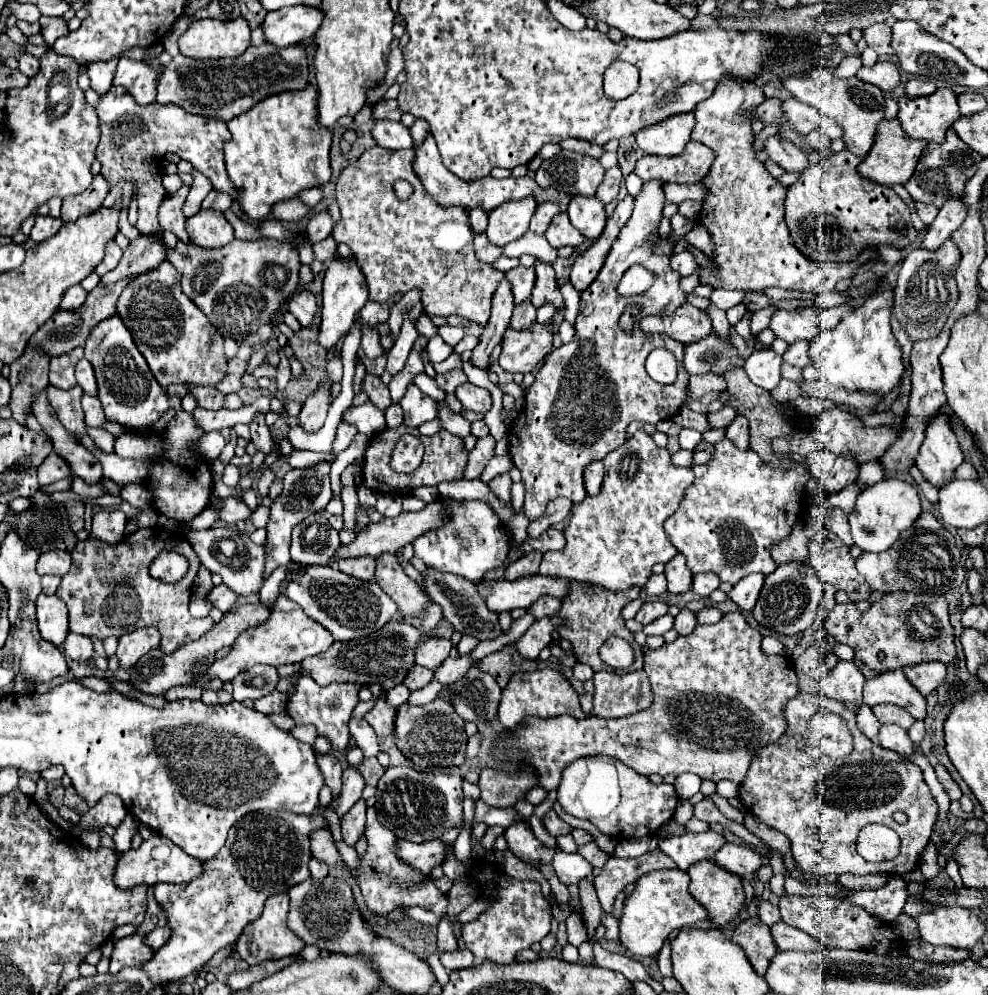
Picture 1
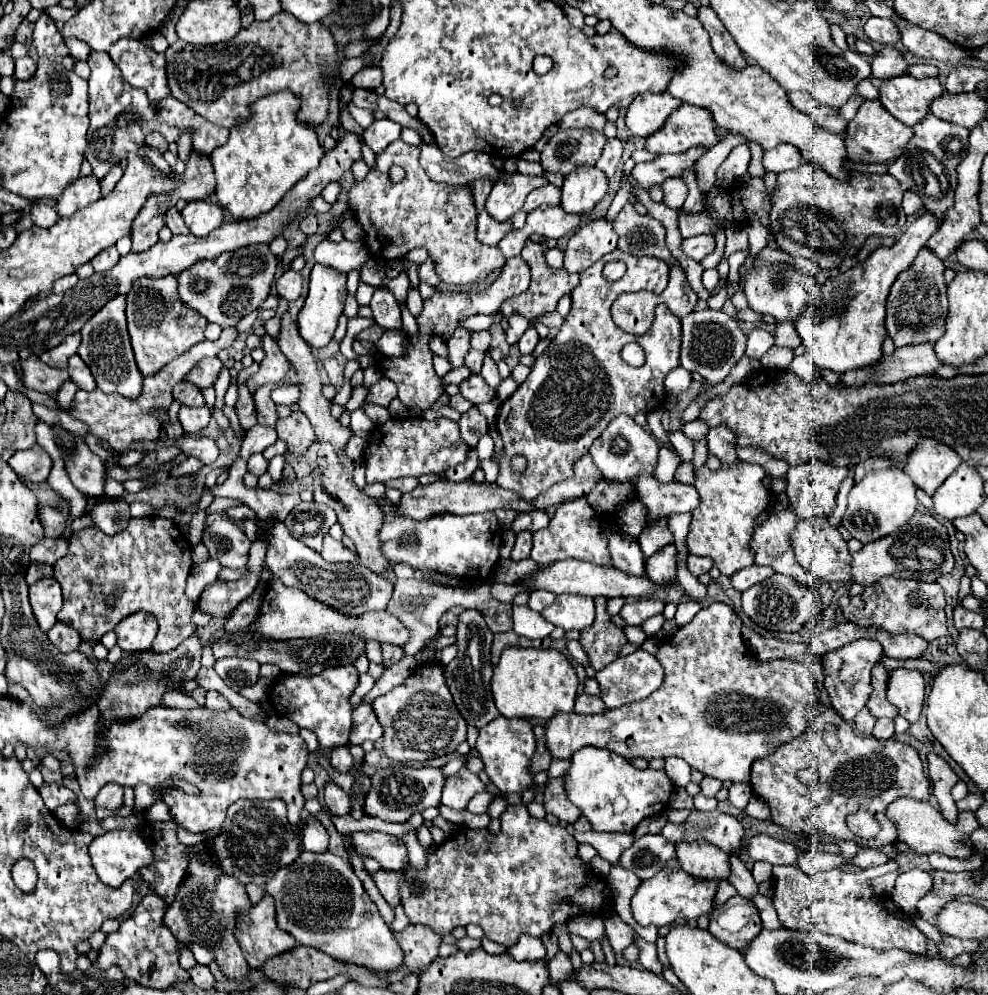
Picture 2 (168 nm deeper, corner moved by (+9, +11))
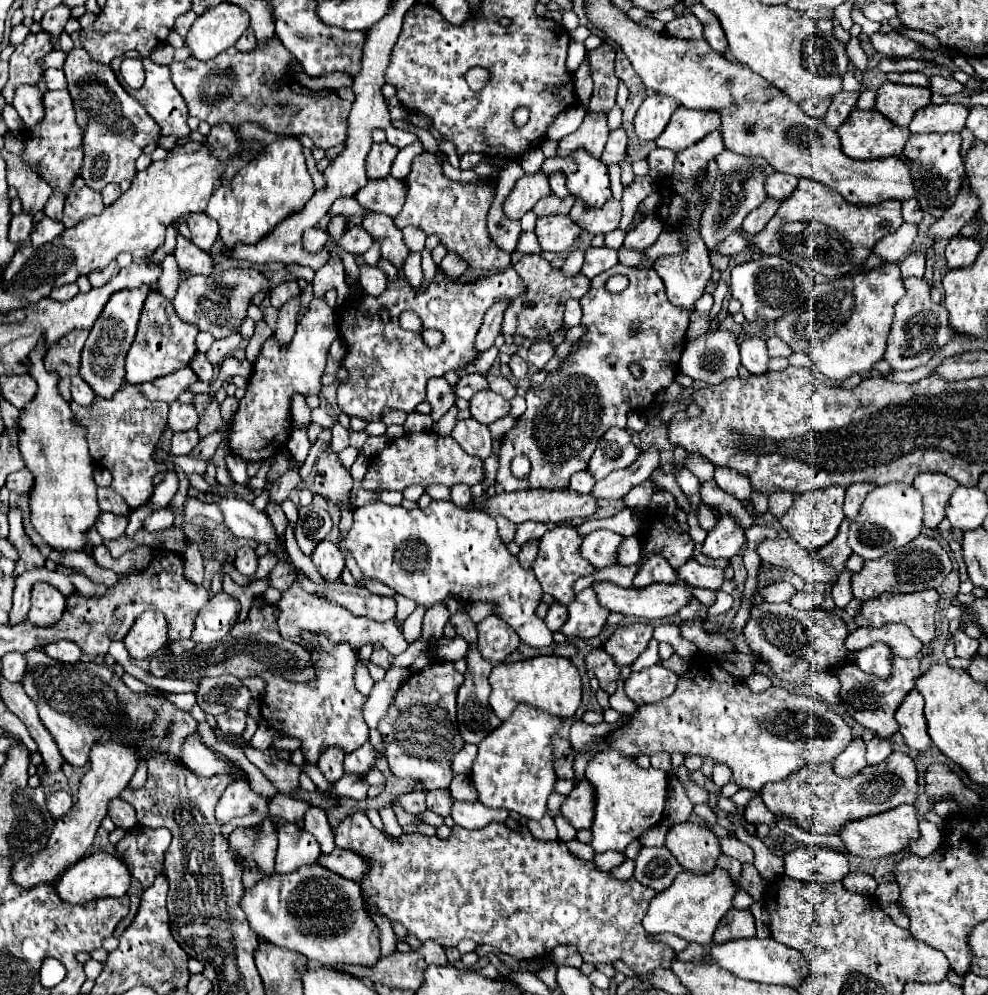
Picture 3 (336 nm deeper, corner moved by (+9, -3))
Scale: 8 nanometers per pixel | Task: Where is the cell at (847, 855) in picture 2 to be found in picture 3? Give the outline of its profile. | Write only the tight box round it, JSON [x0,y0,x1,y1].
[743,795,775,825]

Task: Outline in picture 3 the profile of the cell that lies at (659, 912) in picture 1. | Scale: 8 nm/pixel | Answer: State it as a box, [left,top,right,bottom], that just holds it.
[643,867,737,945]

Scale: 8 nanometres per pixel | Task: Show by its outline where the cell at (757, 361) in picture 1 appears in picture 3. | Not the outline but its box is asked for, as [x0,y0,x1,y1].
[739,337,769,375]

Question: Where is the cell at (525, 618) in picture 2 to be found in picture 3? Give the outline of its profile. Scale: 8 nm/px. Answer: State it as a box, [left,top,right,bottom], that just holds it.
[337,501,553,647]

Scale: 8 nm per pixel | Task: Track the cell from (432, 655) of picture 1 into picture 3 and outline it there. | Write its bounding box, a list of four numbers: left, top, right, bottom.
[277,583,407,655]

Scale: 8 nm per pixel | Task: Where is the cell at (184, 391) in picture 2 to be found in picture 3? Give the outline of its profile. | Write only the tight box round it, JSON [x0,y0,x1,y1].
[169,403,199,433]

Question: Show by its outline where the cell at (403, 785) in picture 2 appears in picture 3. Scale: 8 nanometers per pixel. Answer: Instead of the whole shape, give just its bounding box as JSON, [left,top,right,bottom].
[397,791,425,813]

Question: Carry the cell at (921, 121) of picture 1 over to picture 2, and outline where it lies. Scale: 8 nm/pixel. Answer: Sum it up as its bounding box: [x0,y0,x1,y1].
[881,75,943,127]

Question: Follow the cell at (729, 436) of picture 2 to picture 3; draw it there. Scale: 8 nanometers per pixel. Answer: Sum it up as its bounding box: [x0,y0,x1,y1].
[715,467,751,503]

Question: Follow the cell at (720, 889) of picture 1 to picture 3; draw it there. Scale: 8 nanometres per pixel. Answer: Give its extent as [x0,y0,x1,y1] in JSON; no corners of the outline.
[665,821,721,873]

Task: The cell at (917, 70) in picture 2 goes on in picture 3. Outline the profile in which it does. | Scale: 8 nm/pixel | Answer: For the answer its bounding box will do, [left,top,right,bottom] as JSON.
[931,75,965,95]

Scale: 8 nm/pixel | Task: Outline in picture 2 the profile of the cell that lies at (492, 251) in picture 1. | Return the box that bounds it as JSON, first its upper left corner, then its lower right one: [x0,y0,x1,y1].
[477,211,511,245]

